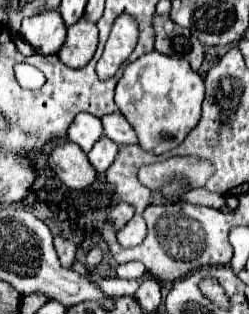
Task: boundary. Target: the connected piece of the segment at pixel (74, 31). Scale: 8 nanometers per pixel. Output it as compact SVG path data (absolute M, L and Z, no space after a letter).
M80 18L68 28L68 38L58 52L58 58L70 68L84 68L98 46L98 28L94 22Z

